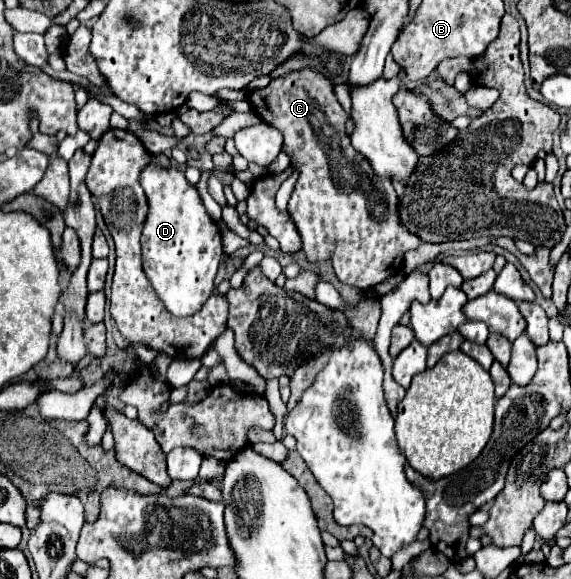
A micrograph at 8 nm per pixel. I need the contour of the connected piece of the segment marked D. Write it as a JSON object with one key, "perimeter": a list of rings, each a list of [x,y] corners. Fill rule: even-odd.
{"perimeter":[[[148,163],[144,171],[140,171],[140,185],[148,197],[148,215],[142,229],[144,273],[171,314],[177,317],[194,315],[210,297],[214,289],[214,277],[222,259],[222,235],[218,223],[204,209],[196,187],[190,185],[184,173],[174,165],[162,167],[158,163]]]}

